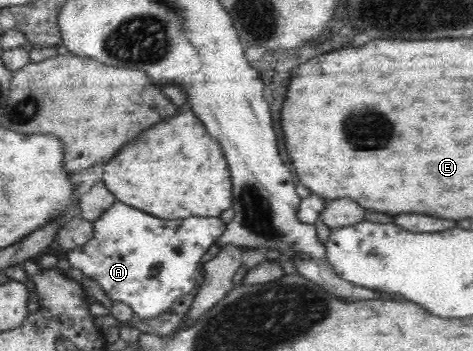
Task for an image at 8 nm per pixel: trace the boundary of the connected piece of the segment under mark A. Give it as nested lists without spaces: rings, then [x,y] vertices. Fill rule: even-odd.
[[[117,200],[99,219],[93,221],[93,227],[92,239],[67,254],[70,265],[81,269],[84,277],[98,283],[112,303],[129,305],[135,315],[143,320],[171,311],[173,303],[181,295],[187,295],[197,287],[195,278],[198,276],[201,257],[215,245],[217,238],[226,230],[226,223],[220,217],[207,216],[161,219]]]

